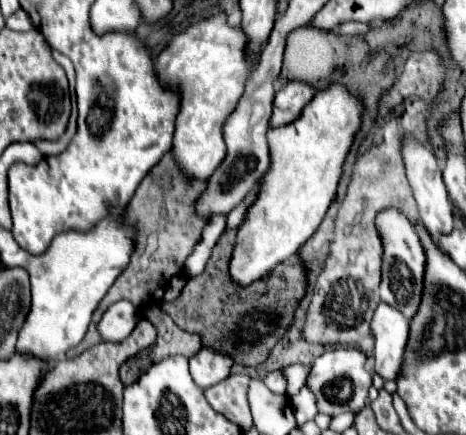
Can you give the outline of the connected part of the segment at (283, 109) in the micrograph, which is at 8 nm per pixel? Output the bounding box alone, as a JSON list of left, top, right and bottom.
[269,82,313,128]

